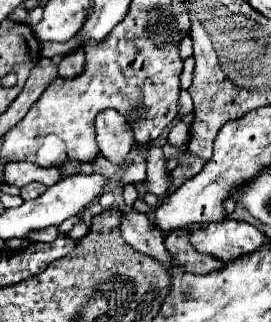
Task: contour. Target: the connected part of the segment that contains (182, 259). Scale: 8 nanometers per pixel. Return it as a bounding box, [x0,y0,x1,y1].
[164,230,224,274]

